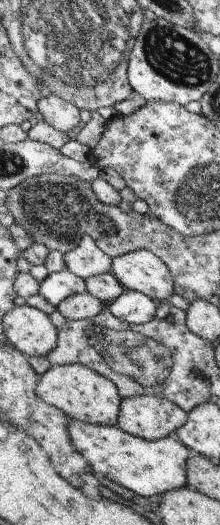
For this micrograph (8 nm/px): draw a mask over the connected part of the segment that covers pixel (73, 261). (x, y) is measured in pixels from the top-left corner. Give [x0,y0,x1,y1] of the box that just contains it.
[64,236,113,280]

